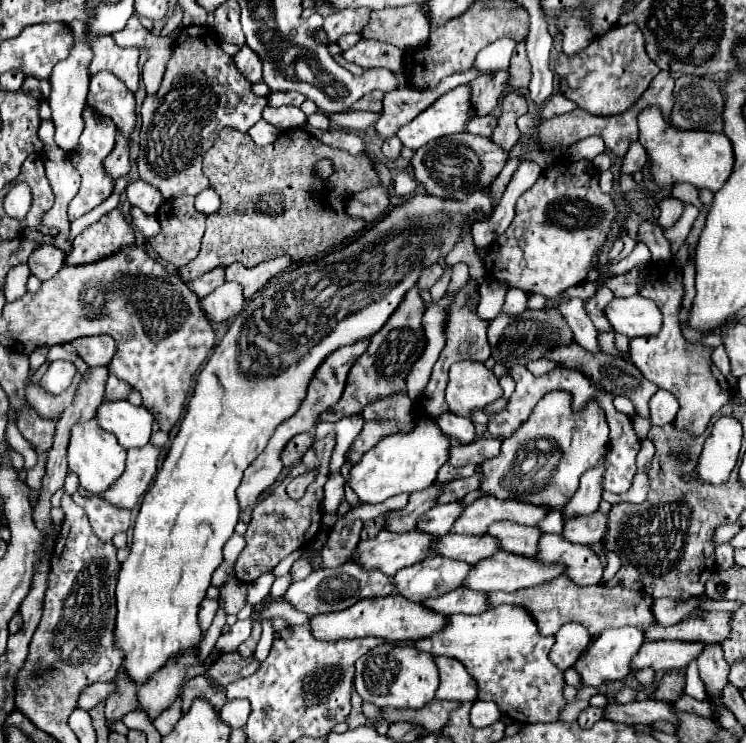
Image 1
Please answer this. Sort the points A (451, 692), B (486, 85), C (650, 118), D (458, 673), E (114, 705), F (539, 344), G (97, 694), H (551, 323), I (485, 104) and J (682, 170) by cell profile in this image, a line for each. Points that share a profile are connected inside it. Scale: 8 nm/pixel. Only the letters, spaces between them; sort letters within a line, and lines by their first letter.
A D
B I
C J
E
F H
G

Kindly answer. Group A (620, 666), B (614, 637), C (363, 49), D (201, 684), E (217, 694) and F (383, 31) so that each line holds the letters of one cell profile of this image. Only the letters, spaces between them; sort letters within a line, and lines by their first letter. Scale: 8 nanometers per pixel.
A B
C
D E
F

